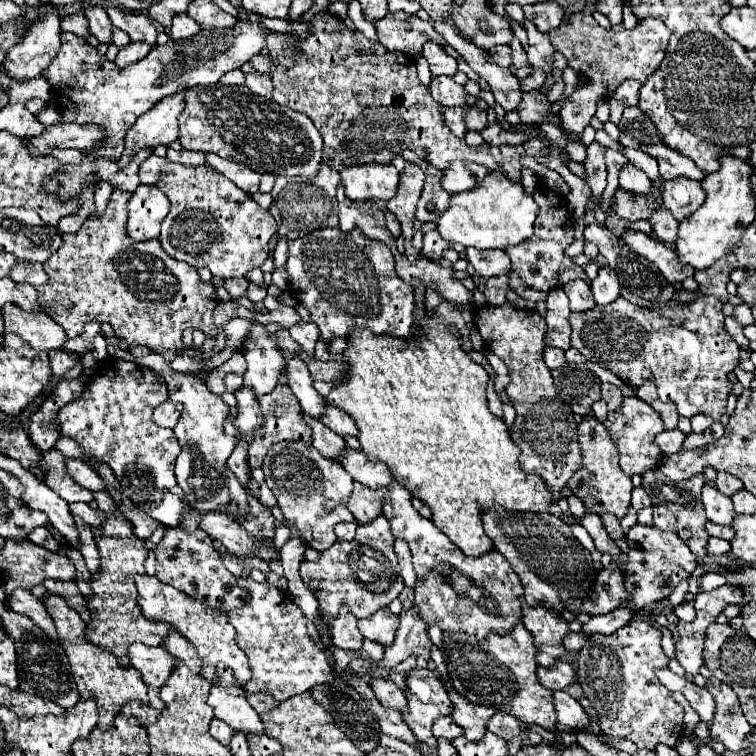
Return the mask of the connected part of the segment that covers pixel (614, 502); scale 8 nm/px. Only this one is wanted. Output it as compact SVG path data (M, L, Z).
M592 414L582 416L582 422L578 424L578 442L582 452L582 468L572 474L568 488L576 498L582 500L582 504L596 512L604 514L610 512L616 518L624 518L630 506L630 492L632 492L632 480L626 476L618 466L618 450L614 448L614 442L610 440L604 424L600 424Z

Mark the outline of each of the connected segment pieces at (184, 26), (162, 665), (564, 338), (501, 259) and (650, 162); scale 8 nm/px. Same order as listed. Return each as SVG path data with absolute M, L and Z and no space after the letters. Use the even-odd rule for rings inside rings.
M180 14L174 16L172 28L170 28L170 38L172 40L182 40L182 38L190 38L194 34L200 32L200 26L196 24L196 20L192 20L188 14Z
M134 642L128 648L128 656L130 664L140 670L144 684L152 688L160 688L174 670L174 658L162 648L152 648Z
M552 288L546 298L546 346L554 346L560 350L570 348L570 326L568 326L568 316L570 316L570 304L568 296L564 294L562 288Z
M468 248L466 250L466 260L474 266L474 270L482 278L492 278L492 276L498 276L498 274L510 270L510 258L506 256L504 250Z
M622 148L620 150L636 168L640 168L642 172L658 172L658 162L652 158L652 156L648 156L648 154L644 154L642 150L634 150L634 148Z

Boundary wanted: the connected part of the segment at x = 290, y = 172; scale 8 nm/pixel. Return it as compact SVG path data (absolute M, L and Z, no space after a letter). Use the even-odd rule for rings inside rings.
M214 84L188 88L178 140L184 150L214 152L258 174L314 178L322 162L322 136L312 120L274 100L252 94L246 86Z

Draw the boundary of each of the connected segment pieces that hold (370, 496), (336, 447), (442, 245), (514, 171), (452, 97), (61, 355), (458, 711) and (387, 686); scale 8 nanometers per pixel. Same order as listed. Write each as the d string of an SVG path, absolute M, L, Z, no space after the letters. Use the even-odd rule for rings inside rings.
M354 482L354 490L350 494L350 500L348 500L348 508L352 512L352 516L360 522L360 524L366 524L370 520L374 520L380 512L382 512L382 496L384 496L386 488L366 488L364 484L358 484Z
M304 414L304 420L312 428L314 448L318 448L318 452L322 452L324 456L334 456L334 460L338 460L338 456L346 448L346 442L336 432L330 432L330 428L326 428L320 420L314 420L308 414Z
M432 230L432 232L424 234L424 250L422 250L422 254L426 254L430 260L438 262L446 248L452 248L452 242L444 240L438 230Z
M504 144L500 148L500 154L502 154L502 172L506 174L506 178L510 180L520 180L520 158L524 154L524 148L522 146L510 146L510 144Z
M434 76L430 82L430 94L436 102L440 102L442 106L466 106L466 90L464 86L456 84L452 78L446 76Z
M52 350L50 352L50 368L56 378L60 378L68 368L72 368L76 364L78 364L78 356L74 356L66 350Z
M442 680L448 694L450 694L450 700L452 700L452 718L460 718L460 726L464 730L464 736L468 740L480 740L482 738L482 732L486 732L486 720L496 714L496 710L492 706L480 706L480 704L474 704L470 700L466 700L464 696L460 696L450 682Z
M376 678L370 680L370 688L374 690L376 700L386 706L386 708L396 708L400 712L406 710L406 698L404 692L392 682L392 680L384 680L384 678Z

